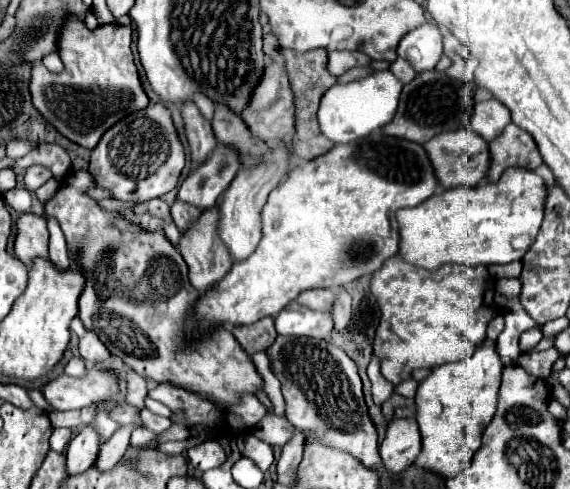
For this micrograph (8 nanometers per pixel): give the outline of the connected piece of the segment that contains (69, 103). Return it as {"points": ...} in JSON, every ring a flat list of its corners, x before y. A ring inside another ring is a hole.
{"points":[[71,16,67,18,67,24,59,36,59,56,65,64,65,70,53,74,45,66,31,68,29,92,33,106,57,132,71,142,91,150,97,146,99,138,105,134,105,130,109,130,109,126,125,118,125,114,143,110,149,104,133,60,131,40,131,26,107,24,91,32,79,18]]}

